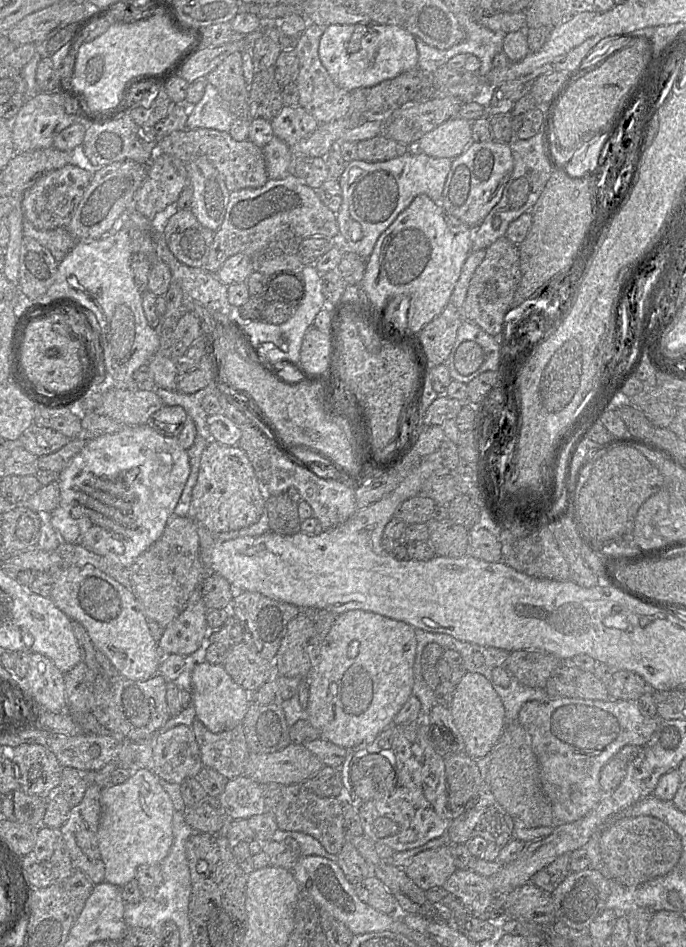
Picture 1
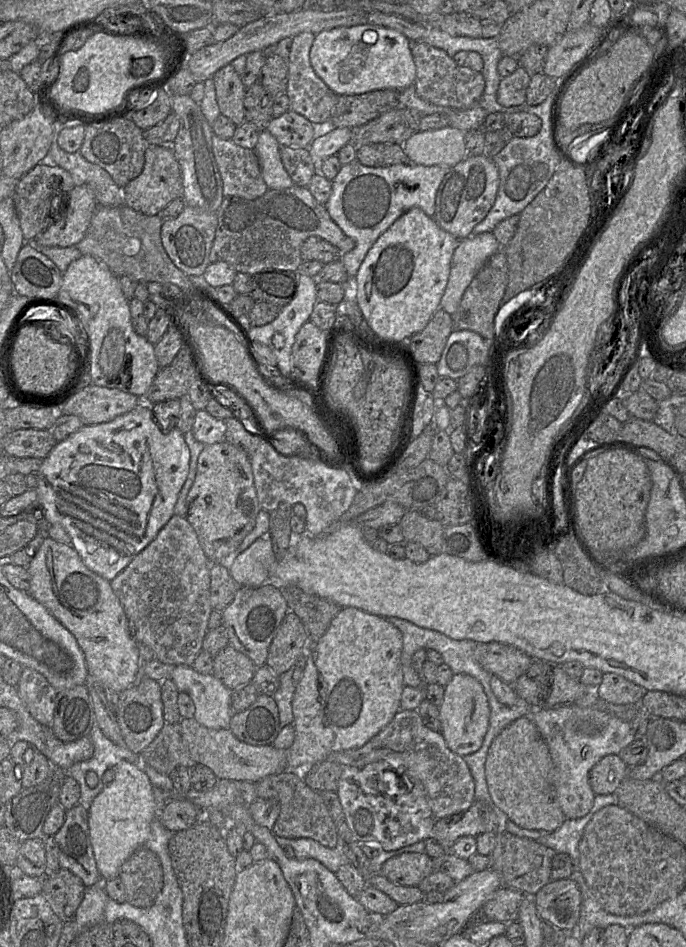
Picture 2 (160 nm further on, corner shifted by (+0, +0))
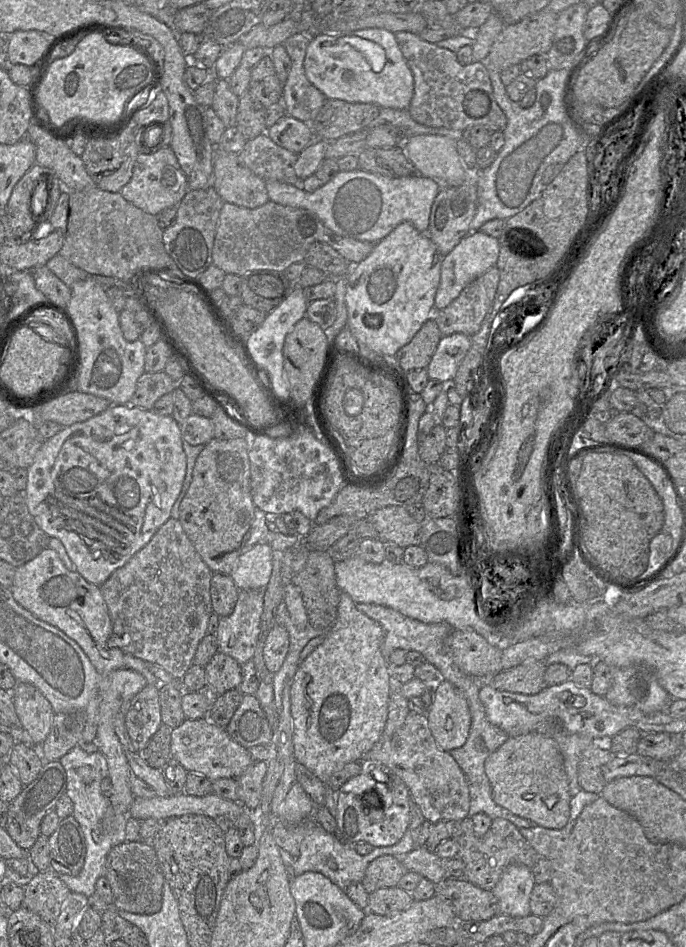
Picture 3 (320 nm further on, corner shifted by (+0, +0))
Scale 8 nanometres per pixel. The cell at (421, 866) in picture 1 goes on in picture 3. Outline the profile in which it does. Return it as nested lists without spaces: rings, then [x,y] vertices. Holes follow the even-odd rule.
[[[384,855],[369,863],[364,878],[374,883],[377,889],[389,888],[396,887],[406,872],[398,857]]]

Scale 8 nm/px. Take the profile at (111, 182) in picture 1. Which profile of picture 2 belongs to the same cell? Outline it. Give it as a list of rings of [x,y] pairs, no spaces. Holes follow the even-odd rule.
[[[75,186],[66,196],[64,210],[57,212],[52,217],[50,226],[39,234],[34,241],[27,241],[35,246],[45,247],[70,247],[76,246],[86,235],[90,221],[98,207],[93,191],[88,186]]]

